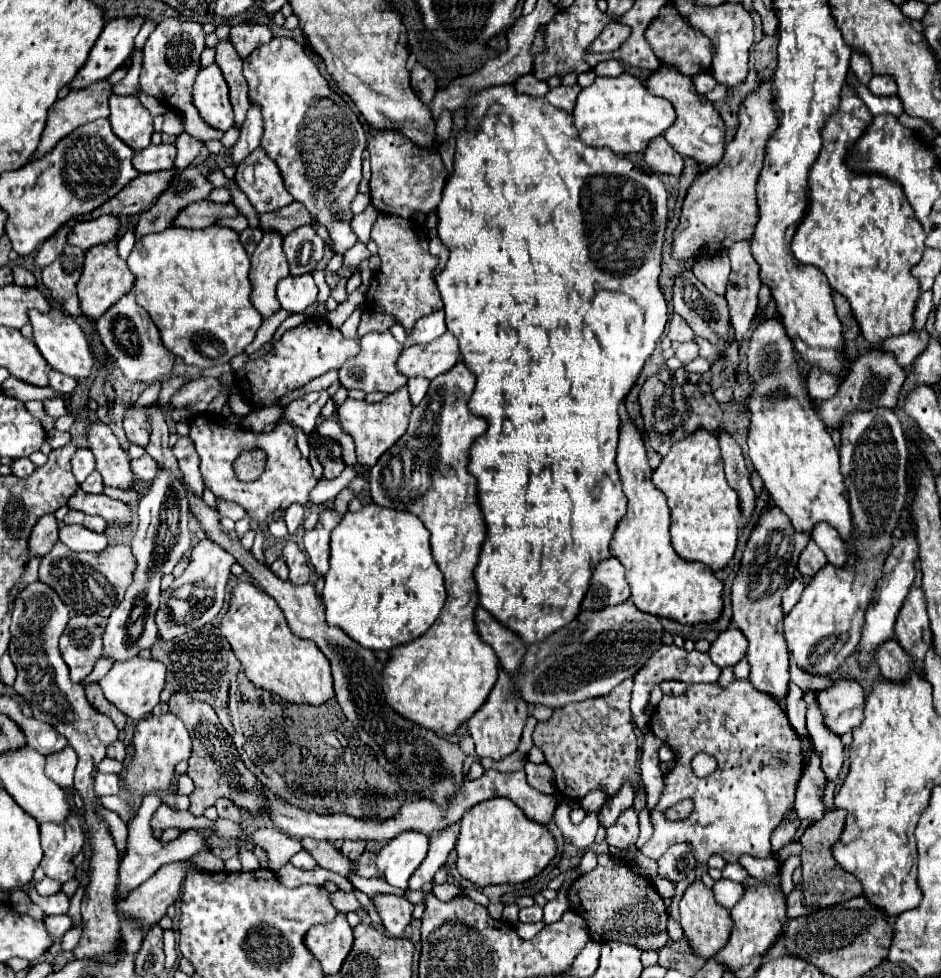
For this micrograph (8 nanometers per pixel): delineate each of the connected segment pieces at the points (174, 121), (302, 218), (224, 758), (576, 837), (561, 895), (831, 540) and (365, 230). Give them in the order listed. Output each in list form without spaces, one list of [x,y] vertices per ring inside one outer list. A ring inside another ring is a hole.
[[[168,111],[164,113],[164,125],[162,125],[162,133],[168,133],[168,135],[180,135],[182,133],[182,121],[178,119],[176,113]]]
[[[294,201],[292,205],[272,211],[272,213],[260,213],[260,231],[276,231],[280,235],[288,235],[290,231],[302,227],[302,225],[312,225],[312,217],[304,205]]]
[[[174,693],[170,697],[168,705],[170,705],[170,713],[184,721],[184,725],[192,737],[192,743],[194,743],[194,755],[188,761],[188,777],[194,781],[194,791],[188,795],[190,813],[194,817],[200,817],[206,807],[212,807],[212,805],[216,805],[216,801],[220,797],[226,797],[240,809],[248,811],[250,815],[260,815],[260,811],[264,811],[264,797],[260,797],[260,789],[266,789],[266,787],[242,763],[232,737],[222,727],[212,705],[194,701],[186,693]]]
[[[568,803],[558,805],[558,809],[554,811],[554,821],[556,821],[558,829],[562,831],[564,841],[574,845],[576,849],[588,849],[596,837],[598,825],[600,825],[598,813],[588,813],[580,825],[574,825],[570,821],[570,805]],[[562,807],[566,807],[566,809],[562,809]]]
[[[558,891],[556,901],[548,901],[548,907],[544,907],[544,919],[542,919],[542,923],[558,921],[566,909],[568,909],[566,893],[564,893],[564,891]]]
[[[818,523],[818,525],[814,527],[812,539],[814,539],[814,543],[826,553],[830,565],[842,567],[842,565],[848,561],[844,543],[842,543],[842,539],[840,539],[840,535],[838,535],[838,531],[836,531],[834,527],[828,527],[826,523]]]
[[[368,205],[368,209],[366,209],[364,213],[354,215],[354,219],[352,219],[352,229],[354,229],[354,233],[358,235],[358,239],[360,239],[362,243],[368,243],[368,241],[370,241],[370,227],[372,227],[372,223],[376,221],[376,217],[378,217],[378,211],[372,209],[372,205]]]

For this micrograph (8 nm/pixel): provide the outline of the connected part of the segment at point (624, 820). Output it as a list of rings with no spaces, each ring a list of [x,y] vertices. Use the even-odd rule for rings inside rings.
[[[630,807],[618,817],[616,825],[608,829],[606,841],[610,847],[628,849],[636,843],[636,839],[638,839],[638,813]]]

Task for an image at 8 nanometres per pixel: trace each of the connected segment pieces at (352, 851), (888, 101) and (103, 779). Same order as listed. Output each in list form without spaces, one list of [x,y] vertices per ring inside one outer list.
[[[344,841],[342,843],[342,855],[348,857],[350,861],[356,861],[365,851],[366,843],[364,841]]]
[[[850,71],[848,73],[848,85],[854,85],[854,91],[856,95],[860,95],[860,99],[866,103],[866,107],[874,113],[874,115],[880,115],[880,113],[892,113],[892,115],[900,115],[902,113],[902,103],[898,97],[874,97],[872,93],[868,93],[866,87],[862,87],[862,83],[858,83],[856,75]]]
[[[96,773],[96,777],[94,777],[94,793],[96,793],[96,797],[118,795],[120,793],[120,779],[118,779],[118,775]]]

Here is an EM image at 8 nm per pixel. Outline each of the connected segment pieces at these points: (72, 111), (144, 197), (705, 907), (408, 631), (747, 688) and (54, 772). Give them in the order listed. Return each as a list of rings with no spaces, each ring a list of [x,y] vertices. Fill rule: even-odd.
[[[98,81],[88,89],[70,91],[68,97],[58,99],[56,105],[52,105],[52,109],[48,111],[48,125],[30,161],[40,159],[48,151],[52,151],[60,139],[64,139],[80,125],[86,125],[100,117],[108,117],[110,93],[112,93],[112,87],[108,85],[108,81]]]
[[[174,169],[138,175],[128,183],[128,189],[124,189],[124,193],[112,197],[112,201],[106,201],[100,209],[92,211],[88,217],[100,217],[106,213],[124,215],[124,217],[138,215],[146,211],[160,197],[160,193],[164,193],[164,189],[168,189],[172,177],[174,177]]]
[[[696,879],[684,891],[684,895],[680,899],[680,925],[684,929],[684,937],[688,939],[688,945],[690,945],[692,953],[702,957],[702,959],[714,957],[726,945],[726,941],[730,937],[730,931],[732,931],[730,913],[714,901],[712,891],[708,887],[704,887],[704,883],[700,879]]]
[[[376,503],[364,505],[356,513],[348,511],[336,525],[330,539],[330,569],[324,581],[328,625],[340,627],[354,641],[372,651],[390,651],[392,647],[418,639],[438,619],[446,601],[444,577],[430,553],[428,529],[414,517],[414,513],[386,509]]]
[[[732,681],[726,689],[722,689],[718,683],[690,685],[684,695],[662,697],[662,701],[656,705],[654,715],[650,717],[650,729],[658,739],[672,747],[676,765],[664,775],[664,795],[650,815],[654,835],[642,847],[642,853],[650,859],[658,859],[668,851],[670,845],[686,843],[692,845],[694,857],[700,863],[708,863],[710,855],[722,855],[728,863],[736,863],[740,855],[770,857],[770,833],[792,809],[796,783],[802,775],[802,741],[796,737],[796,731],[790,727],[786,713],[776,705],[776,701],[772,701],[768,693],[752,689],[748,681]],[[696,753],[708,753],[718,761],[718,767],[712,775],[694,775],[690,761]],[[684,799],[694,801],[692,815],[684,821],[666,819],[664,811]]]
[[[68,745],[64,751],[52,753],[46,757],[46,775],[60,785],[62,789],[68,789],[74,785],[74,769],[76,769],[76,753]]]

